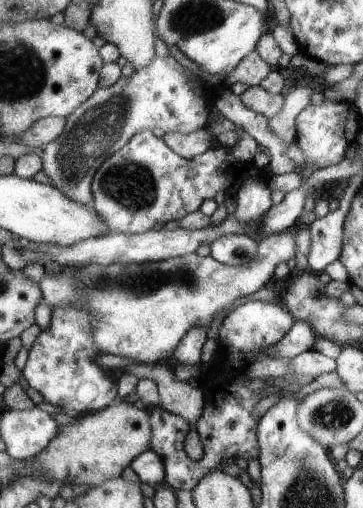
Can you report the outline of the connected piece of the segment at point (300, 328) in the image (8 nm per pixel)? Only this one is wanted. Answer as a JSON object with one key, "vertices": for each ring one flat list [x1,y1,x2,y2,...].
{"vertices":[[298,320,294,327,280,340,276,346,264,348,262,352,268,358,294,358,302,354,302,352,311,350,316,343,318,337,312,330,312,326,308,322]]}

